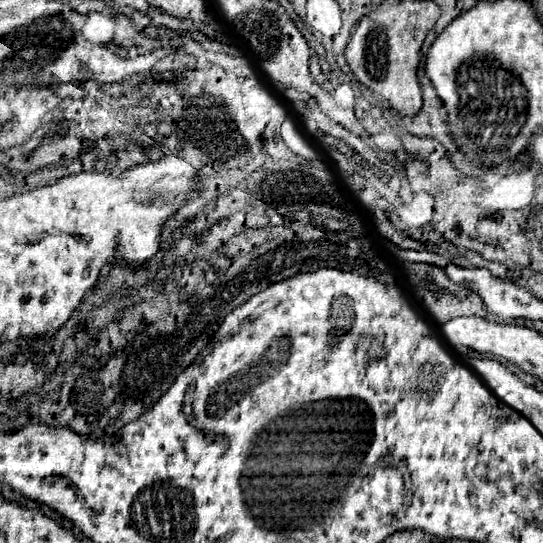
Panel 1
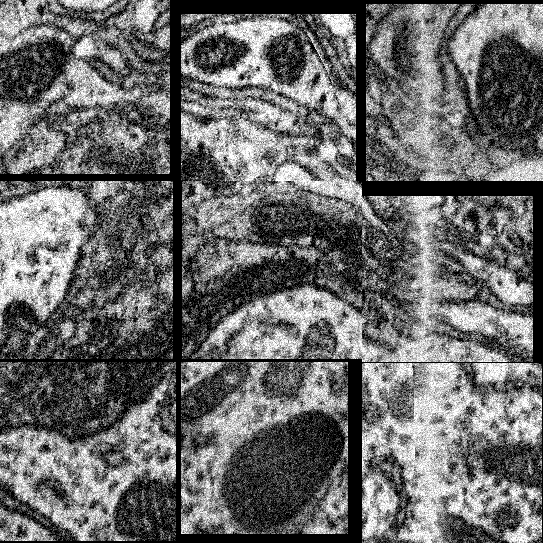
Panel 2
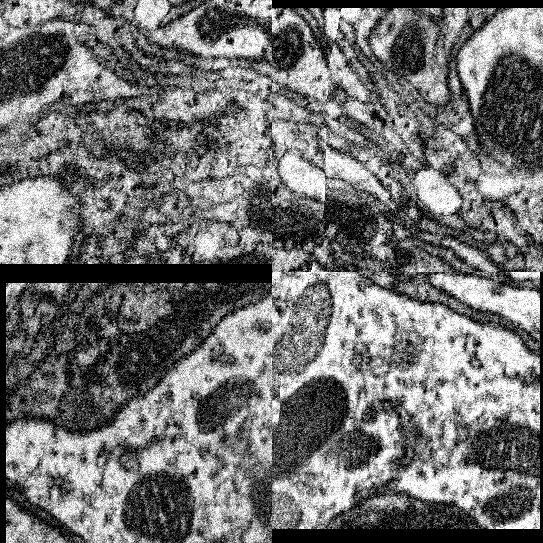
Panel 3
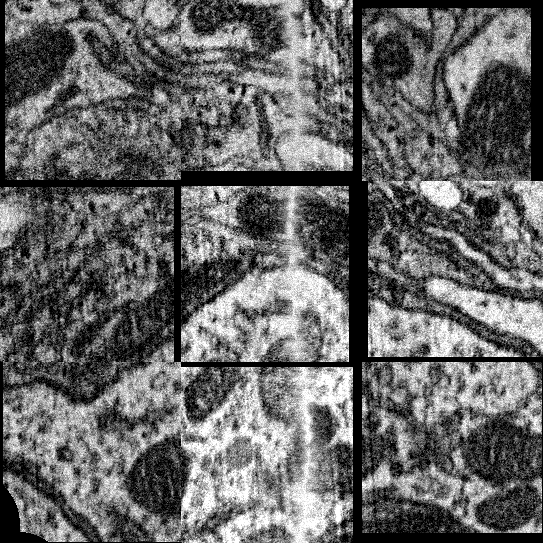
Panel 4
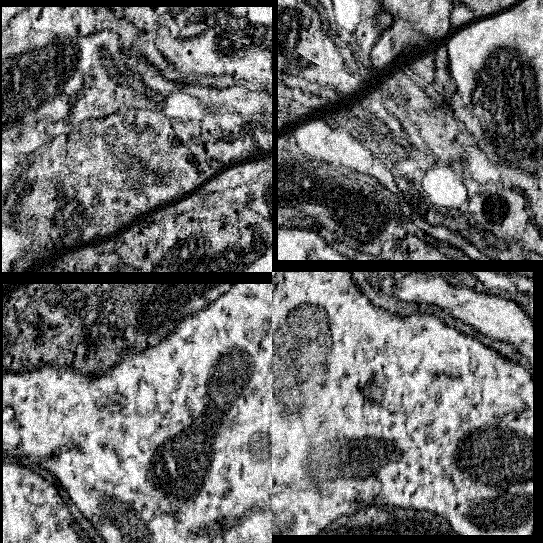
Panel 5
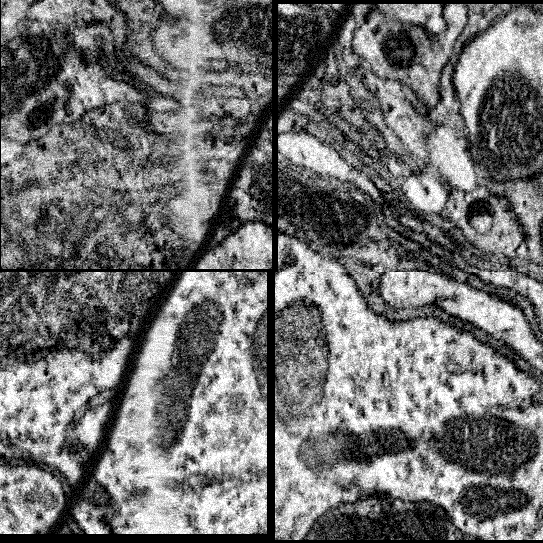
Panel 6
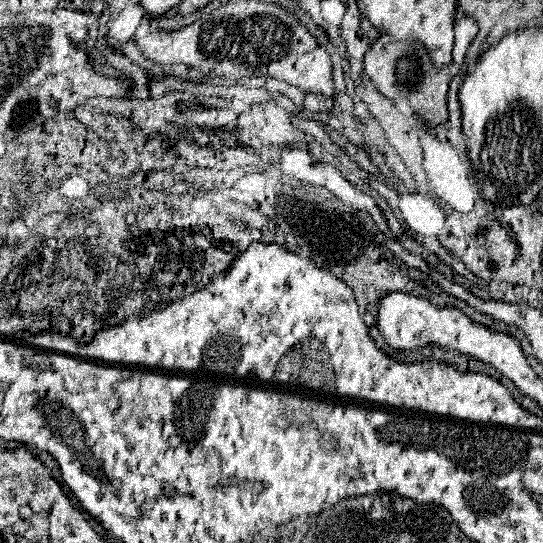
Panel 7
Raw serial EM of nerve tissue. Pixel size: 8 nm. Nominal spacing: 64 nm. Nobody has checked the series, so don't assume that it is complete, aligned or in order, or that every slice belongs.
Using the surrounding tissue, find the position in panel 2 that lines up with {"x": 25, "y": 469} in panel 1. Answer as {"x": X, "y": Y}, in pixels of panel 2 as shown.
{"x": 9, "y": 483}

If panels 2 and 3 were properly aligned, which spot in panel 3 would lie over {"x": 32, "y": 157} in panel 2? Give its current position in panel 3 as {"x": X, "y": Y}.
{"x": 37, "y": 150}

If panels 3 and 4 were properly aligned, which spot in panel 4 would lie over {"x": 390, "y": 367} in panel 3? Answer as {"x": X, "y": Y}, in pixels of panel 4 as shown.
{"x": 389, "y": 377}

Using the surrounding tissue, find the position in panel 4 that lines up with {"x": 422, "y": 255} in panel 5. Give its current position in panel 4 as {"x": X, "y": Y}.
{"x": 416, "y": 257}

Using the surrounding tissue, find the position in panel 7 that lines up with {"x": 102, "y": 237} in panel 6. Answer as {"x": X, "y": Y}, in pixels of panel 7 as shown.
{"x": 82, "y": 235}

